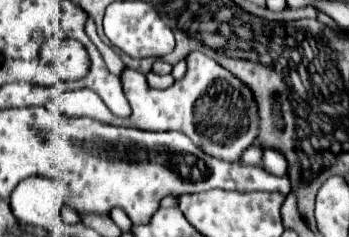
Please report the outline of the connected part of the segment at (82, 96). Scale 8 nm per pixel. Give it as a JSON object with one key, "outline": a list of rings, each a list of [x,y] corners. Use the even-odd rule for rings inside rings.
{"outline":[[[194,51],[186,57],[186,61],[186,77],[164,91],[150,87],[146,75],[136,73],[134,69],[124,69],[121,80],[124,83],[126,99],[132,107],[132,115],[126,119],[112,115],[110,109],[106,109],[104,101],[98,97],[98,93],[86,87],[66,91],[58,103],[58,109],[68,117],[94,117],[102,123],[134,127],[142,131],[182,131],[194,141],[194,145],[198,145],[204,153],[212,157],[220,157],[224,161],[240,159],[242,153],[256,141],[260,127],[258,103],[252,89],[204,53]]]}

